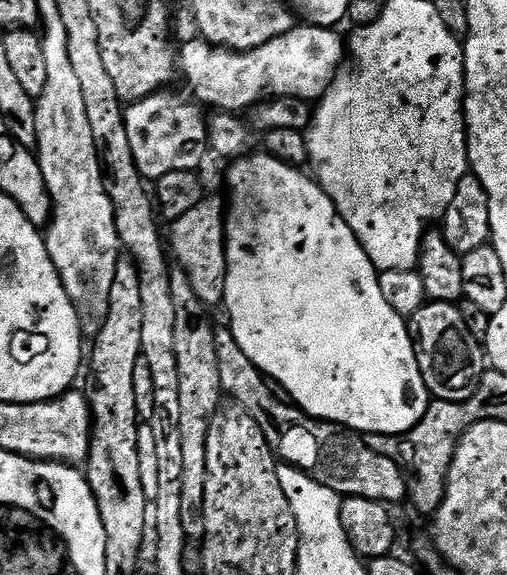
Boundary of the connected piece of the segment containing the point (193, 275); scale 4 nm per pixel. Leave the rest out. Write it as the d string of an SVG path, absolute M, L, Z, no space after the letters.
M204 195L203 200L197 202L193 210L189 210L189 214L181 214L181 218L173 221L170 227L169 252L174 263L182 268L189 282L193 282L193 290L197 290L197 296L201 298L201 302L206 304L208 309L215 310L215 307L218 309L225 298L227 278L227 208L224 197L222 200L219 196Z

